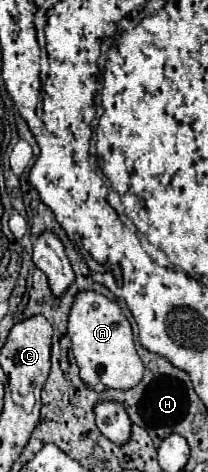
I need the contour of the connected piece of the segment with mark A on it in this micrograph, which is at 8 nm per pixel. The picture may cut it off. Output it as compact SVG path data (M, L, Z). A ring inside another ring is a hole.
M80 291L80 295L74 297L68 315L68 335L72 339L72 351L80 365L80 377L84 383L90 387L104 383L112 389L130 389L140 383L144 365L134 347L132 325L116 301L96 291Z

